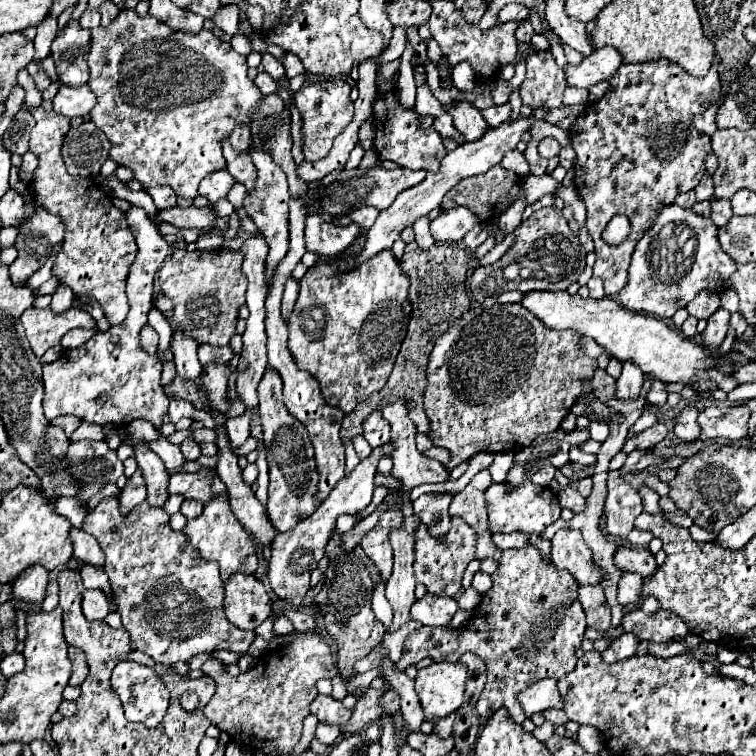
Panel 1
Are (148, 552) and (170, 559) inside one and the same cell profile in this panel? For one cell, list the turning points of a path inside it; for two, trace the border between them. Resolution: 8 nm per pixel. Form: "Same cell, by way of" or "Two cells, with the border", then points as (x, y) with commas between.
Same cell, by way of (156, 554)

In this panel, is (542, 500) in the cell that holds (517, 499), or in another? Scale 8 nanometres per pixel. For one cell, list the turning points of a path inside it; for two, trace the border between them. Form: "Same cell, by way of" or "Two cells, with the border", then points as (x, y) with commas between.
Same cell, by way of (527, 511)

